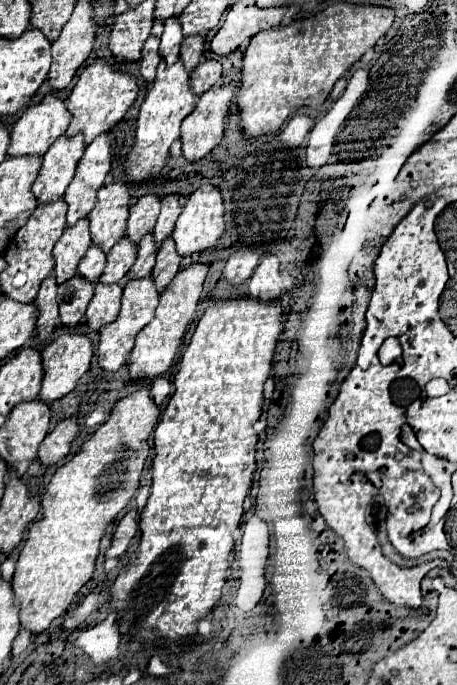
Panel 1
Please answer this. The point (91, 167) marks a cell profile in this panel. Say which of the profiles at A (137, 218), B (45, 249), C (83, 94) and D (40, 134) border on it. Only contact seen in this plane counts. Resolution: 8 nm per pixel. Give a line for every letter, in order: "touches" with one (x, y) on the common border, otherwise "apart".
A: apart
B: touches (65, 210)
C: touches (96, 136)
D: apart

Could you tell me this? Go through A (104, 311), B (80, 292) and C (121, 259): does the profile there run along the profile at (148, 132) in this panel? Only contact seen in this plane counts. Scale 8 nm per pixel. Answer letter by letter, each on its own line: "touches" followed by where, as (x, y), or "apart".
A: apart
B: apart
C: apart

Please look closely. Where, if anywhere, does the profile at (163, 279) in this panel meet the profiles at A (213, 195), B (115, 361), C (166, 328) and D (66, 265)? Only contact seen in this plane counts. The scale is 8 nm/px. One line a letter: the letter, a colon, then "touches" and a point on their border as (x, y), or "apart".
A: touches (175, 247)
B: touches (155, 284)
C: touches (170, 281)
D: apart

